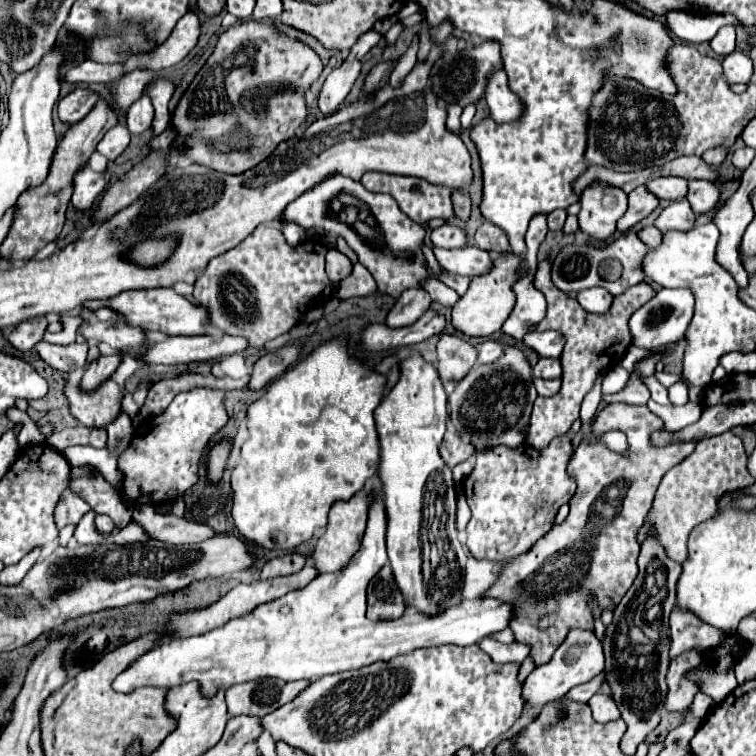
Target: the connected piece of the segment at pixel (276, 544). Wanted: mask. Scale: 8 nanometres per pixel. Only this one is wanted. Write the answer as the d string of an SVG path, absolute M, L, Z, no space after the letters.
M339 335L339 337L333 337L333 339L323 341L321 345L317 345L303 361L299 361L295 367L287 369L279 379L275 379L267 387L263 397L259 397L257 401L253 401L249 405L249 409L247 409L247 431L249 431L249 435L247 435L245 443L241 445L239 461L237 461L237 465L233 469L233 475L231 475L231 487L233 487L231 515L233 515L235 527L239 529L239 533L247 541L251 541L255 545L261 545L261 547L267 547L267 549L293 549L299 543L309 541L315 533L319 533L319 531L323 531L323 527L327 527L329 509L337 499L351 499L351 495L355 495L359 489L365 487L367 479L375 477L377 463L379 463L379 435L375 431L373 411L375 411L375 407L379 405L379 401L383 397L385 383L387 383L387 377L373 371L363 361L359 361L355 355L351 355L347 337Z

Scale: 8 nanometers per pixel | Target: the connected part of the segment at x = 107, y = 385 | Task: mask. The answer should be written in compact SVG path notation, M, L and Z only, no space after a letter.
M107 379L105 383L101 383L97 387L97 391L81 391L79 385L69 385L65 381L65 387L63 387L63 393L69 401L69 411L71 415L87 425L87 427L105 427L107 423L111 423L117 413L121 411L121 397L123 397L123 389Z

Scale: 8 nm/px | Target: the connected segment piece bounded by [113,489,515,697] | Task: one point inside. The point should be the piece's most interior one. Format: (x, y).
(322, 629)

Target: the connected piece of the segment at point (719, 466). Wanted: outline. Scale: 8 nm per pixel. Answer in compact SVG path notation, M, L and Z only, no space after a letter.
M727 431L717 437L701 439L695 451L661 479L649 517L637 531L637 541L643 543L647 537L655 535L665 547L667 557L681 565L687 559L687 539L691 529L717 515L717 501L721 495L751 483L755 483L755 479L747 471L747 453L737 435Z

